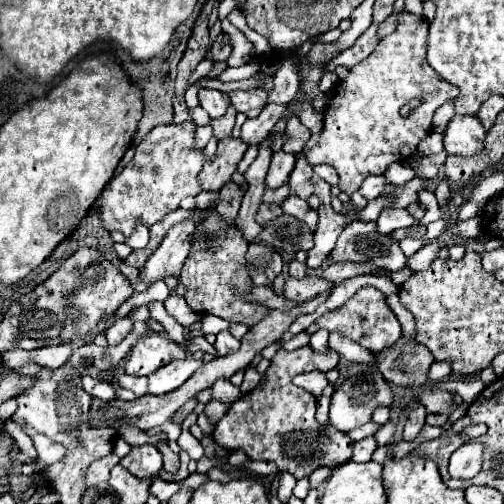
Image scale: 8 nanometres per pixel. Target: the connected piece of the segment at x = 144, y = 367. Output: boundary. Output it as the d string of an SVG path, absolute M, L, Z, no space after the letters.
M152 333L142 335L138 343L132 347L132 353L128 353L124 361L124 371L128 375L150 375L156 369L168 365L174 359L184 359L186 351L178 343L170 341L164 335Z

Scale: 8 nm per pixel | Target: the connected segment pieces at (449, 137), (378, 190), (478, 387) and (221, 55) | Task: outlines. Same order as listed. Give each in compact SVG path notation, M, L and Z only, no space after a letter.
M454 115L444 135L444 149L448 155L472 157L484 149L486 131L476 117Z
M374 175L374 177L366 177L362 187L360 187L360 193L366 197L366 199L376 199L384 193L384 187L386 187L386 179L380 175Z
M442 381L442 383L436 383L436 385L440 385L442 389L448 389L450 393L456 391L466 403L476 401L476 397L484 389L484 383L482 381L474 381L474 383L466 383L466 381Z
M222 33L222 35L218 35L218 39L216 39L216 43L212 45L212 59L214 61L226 61L228 59L228 55L230 55L230 51L232 51L232 45L230 45L230 39Z

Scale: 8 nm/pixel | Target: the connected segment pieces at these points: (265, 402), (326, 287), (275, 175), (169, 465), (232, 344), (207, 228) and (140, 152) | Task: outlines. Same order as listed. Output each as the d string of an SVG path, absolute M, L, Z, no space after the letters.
M310 345L292 353L280 349L272 357L268 371L262 375L260 385L232 403L228 413L216 423L212 439L228 453L244 451L248 459L274 461L280 471L288 471L296 479L308 477L318 467L336 469L338 465L344 465L352 457L354 441L348 433L342 433L332 425L320 427L314 419L316 399L304 389L292 385L294 375L316 370L326 373L338 365L338 359L340 355L336 351L328 349L326 353L318 353Z
M306 275L304 279L288 277L286 285L284 285L284 297L298 301L298 303L304 303L304 301L316 299L320 295L326 295L332 287L334 287L332 281L328 281L320 275Z
M284 151L274 153L270 169L268 169L268 175L266 175L266 181L264 181L264 187L266 189L278 189L278 187L282 187L288 181L288 173L292 171L294 163L296 163L294 155L284 153Z
M158 445L158 449L164 455L164 469L168 473L176 473L178 471L178 455L168 447L168 445Z
M220 331L216 337L218 337L216 339L216 351L218 351L218 355L230 355L230 353L234 353L234 351L240 349L240 341L234 339L228 331Z
M218 213L206 215L208 221L202 221L194 233L196 243L194 249L188 255L188 261L184 263L184 269L180 273L180 281L188 287L186 301L196 313L210 313L226 321L238 321L246 325L256 325L268 315L268 307L262 303L242 301L236 293L248 293L252 289L252 281L248 277L246 269L246 249L248 243L244 241L242 233L236 229L236 225L228 225L220 219Z
M190 119L180 125L158 125L138 143L134 157L96 201L100 221L108 231L120 231L124 237L130 237L138 223L150 227L166 213L178 209L184 197L200 193L196 175L204 165L204 153L192 149L194 131L196 123Z

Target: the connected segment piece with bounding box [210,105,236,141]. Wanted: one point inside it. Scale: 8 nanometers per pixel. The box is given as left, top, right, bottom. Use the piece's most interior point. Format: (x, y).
(223, 126)

